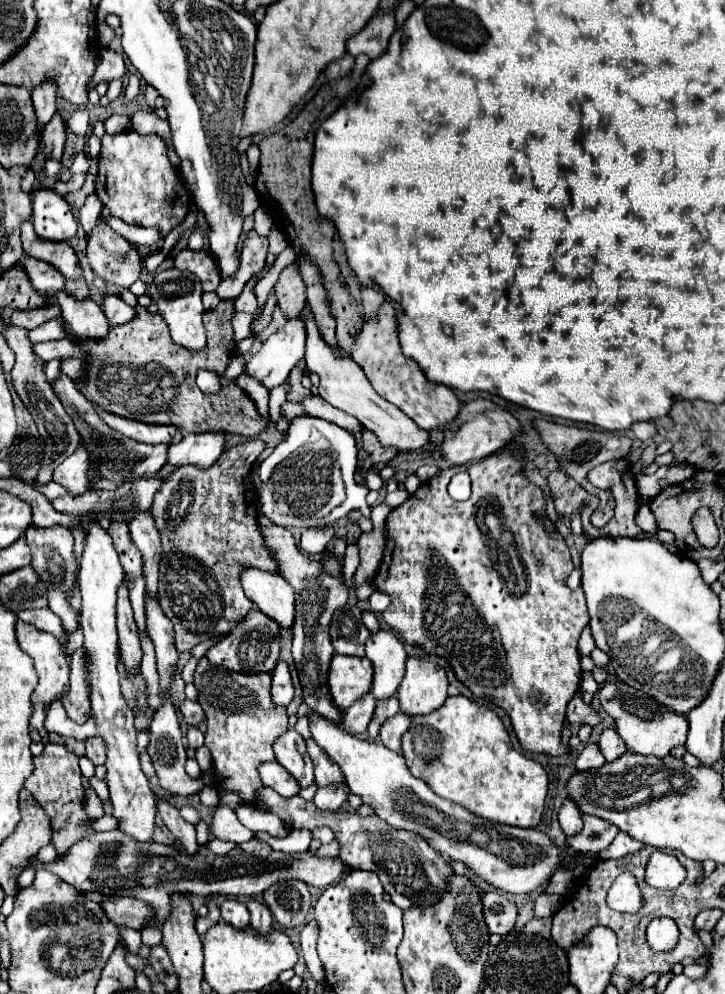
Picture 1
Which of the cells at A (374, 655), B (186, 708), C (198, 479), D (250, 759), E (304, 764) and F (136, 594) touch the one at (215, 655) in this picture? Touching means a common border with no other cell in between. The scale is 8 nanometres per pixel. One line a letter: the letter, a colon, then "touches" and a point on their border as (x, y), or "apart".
A: apart
B: apart
C: touches (240, 621)
D: touches (234, 670)
E: apart
F: apart

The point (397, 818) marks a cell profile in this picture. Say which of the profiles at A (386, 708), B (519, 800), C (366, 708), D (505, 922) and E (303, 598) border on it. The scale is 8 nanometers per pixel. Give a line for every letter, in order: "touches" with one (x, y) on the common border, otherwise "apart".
A: touches (370, 740)
B: touches (457, 802)
C: touches (349, 732)
D: touches (500, 891)
E: touches (323, 716)

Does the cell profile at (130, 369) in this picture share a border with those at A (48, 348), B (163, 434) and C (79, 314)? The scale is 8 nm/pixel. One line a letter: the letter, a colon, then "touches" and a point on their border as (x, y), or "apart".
A: touches (78, 346)
B: touches (137, 420)
C: touches (89, 339)

